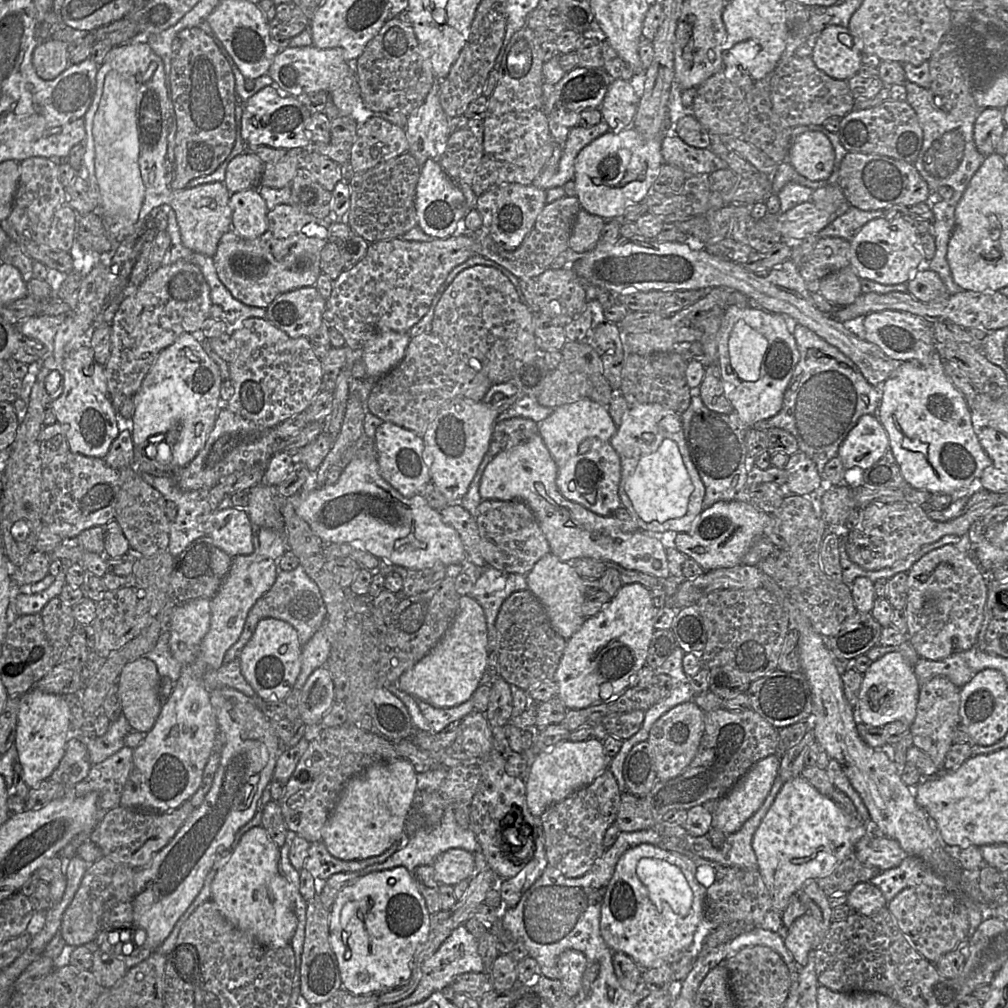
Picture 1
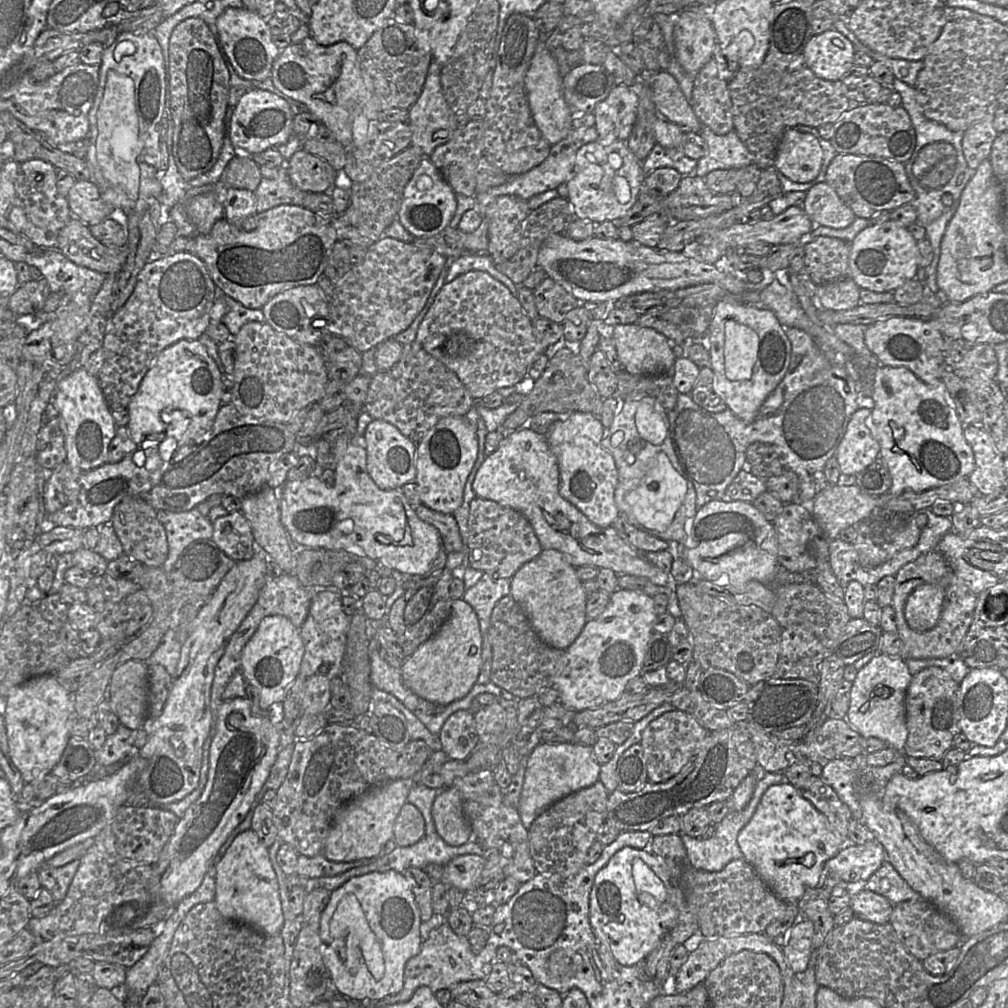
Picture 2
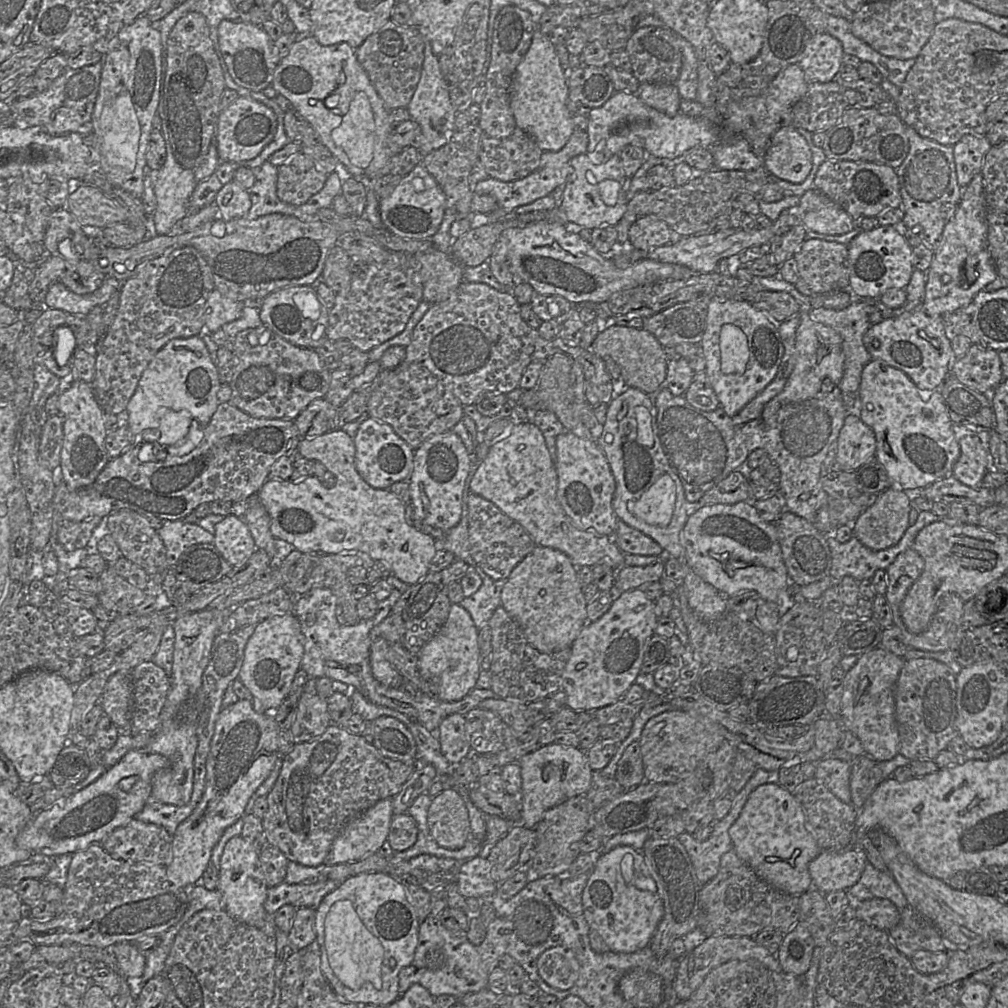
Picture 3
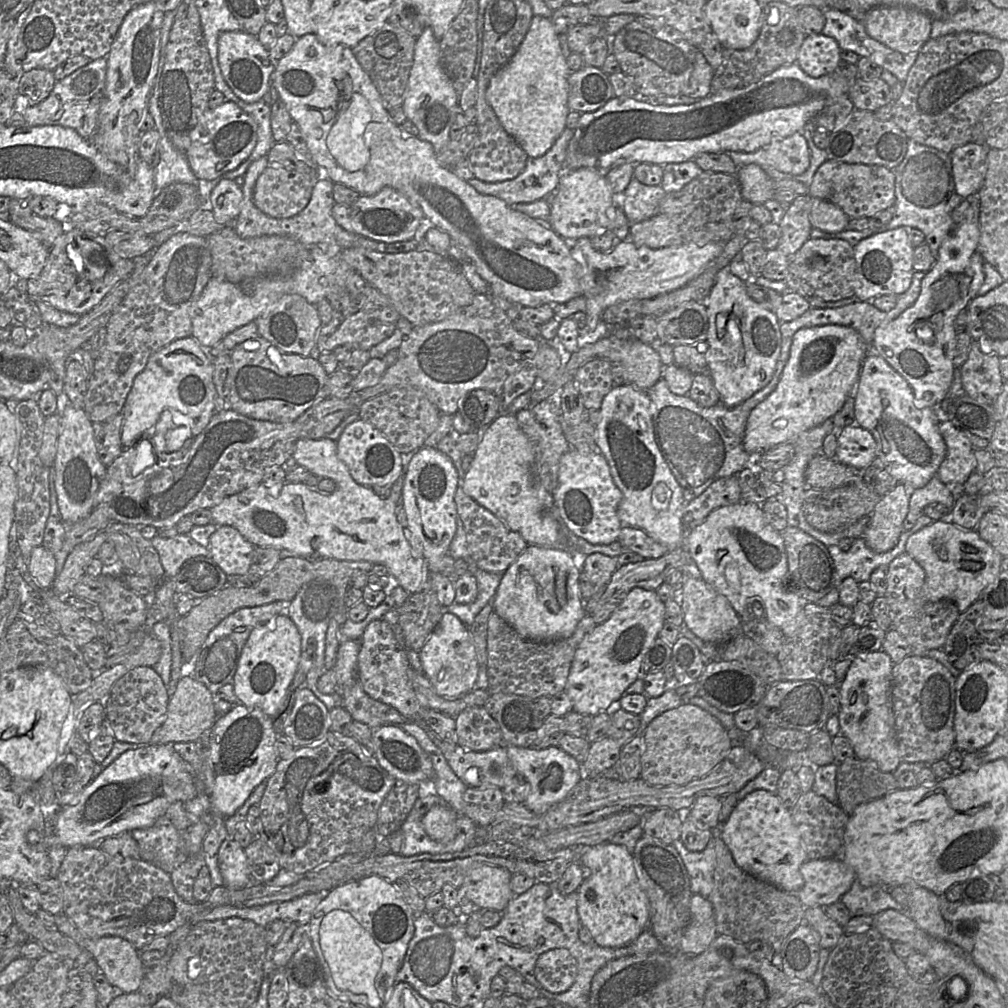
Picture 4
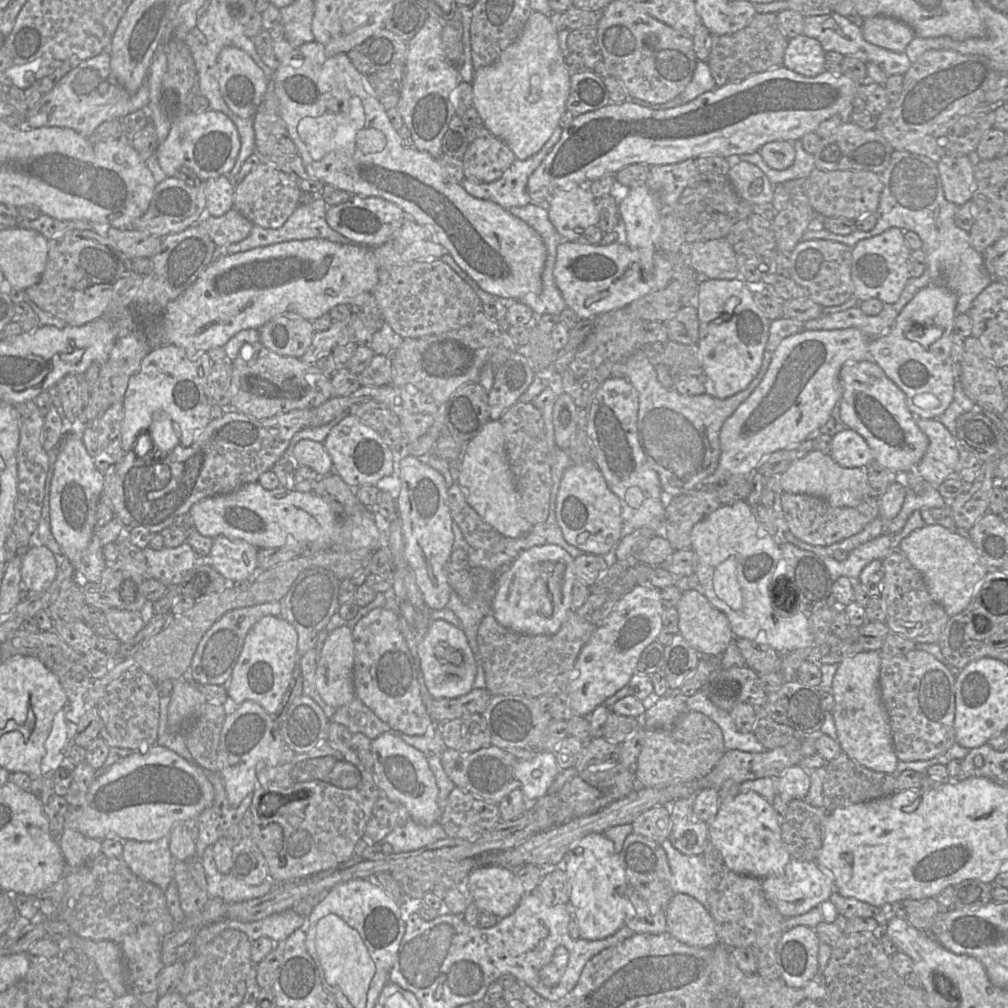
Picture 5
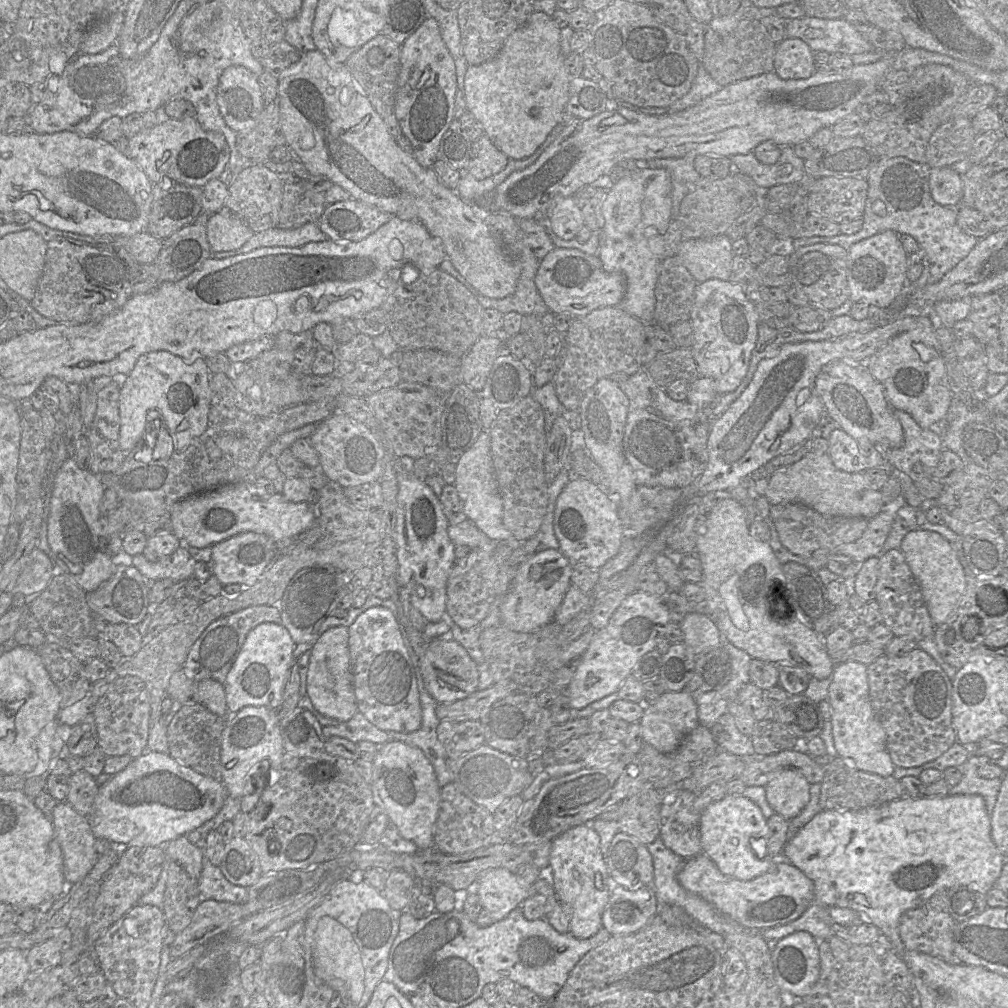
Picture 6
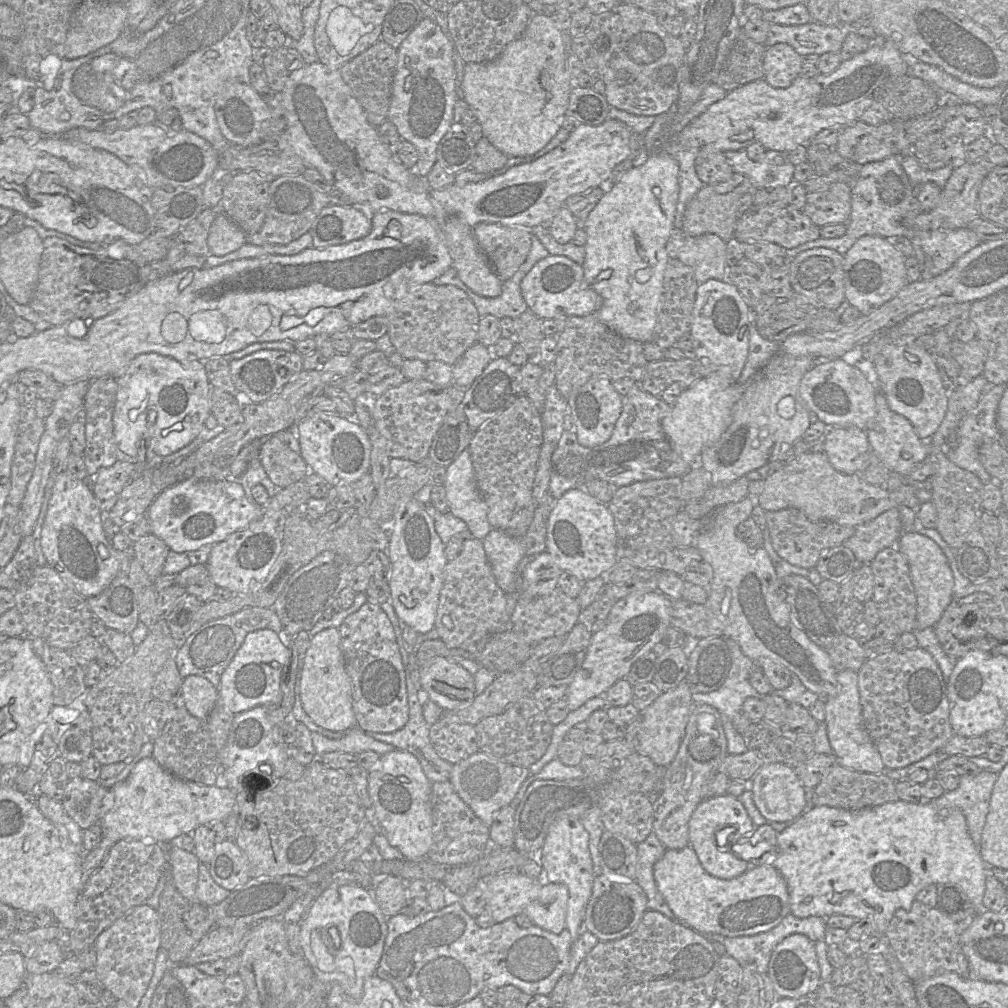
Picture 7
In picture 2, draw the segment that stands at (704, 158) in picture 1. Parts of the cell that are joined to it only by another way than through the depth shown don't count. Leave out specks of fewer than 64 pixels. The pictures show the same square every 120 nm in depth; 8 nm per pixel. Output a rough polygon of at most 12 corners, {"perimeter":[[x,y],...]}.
{"perimeter":[[655,143],[642,161],[646,177],[658,168],[671,167],[686,176],[697,162],[681,147]]}

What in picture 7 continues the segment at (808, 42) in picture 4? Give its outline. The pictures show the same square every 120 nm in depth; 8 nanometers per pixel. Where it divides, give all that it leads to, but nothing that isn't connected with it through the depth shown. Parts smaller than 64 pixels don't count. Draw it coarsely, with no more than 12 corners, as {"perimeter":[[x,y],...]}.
{"perimeter":[[786,43],[764,55],[764,79],[787,88],[799,77],[803,57]]}

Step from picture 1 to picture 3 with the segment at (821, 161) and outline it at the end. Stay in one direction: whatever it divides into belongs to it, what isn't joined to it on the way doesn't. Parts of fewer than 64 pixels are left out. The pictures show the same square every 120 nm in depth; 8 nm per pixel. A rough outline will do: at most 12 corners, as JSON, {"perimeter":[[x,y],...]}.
{"perimeter":[[795,127],[773,134],[764,166],[801,183],[812,153]]}

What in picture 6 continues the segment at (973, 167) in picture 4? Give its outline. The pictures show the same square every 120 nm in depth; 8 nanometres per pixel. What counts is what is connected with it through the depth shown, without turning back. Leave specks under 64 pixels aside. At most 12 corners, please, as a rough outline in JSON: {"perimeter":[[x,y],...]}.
{"perimeter":[[951,167],[931,168],[929,187],[942,206],[958,207],[962,176]]}

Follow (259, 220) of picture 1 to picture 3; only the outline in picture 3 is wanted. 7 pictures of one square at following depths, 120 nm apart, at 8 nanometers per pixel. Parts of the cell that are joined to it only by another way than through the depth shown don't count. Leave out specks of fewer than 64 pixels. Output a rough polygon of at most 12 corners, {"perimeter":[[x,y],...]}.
{"perimeter":[[234,180],[222,186],[214,203],[223,221],[245,217],[248,190]]}

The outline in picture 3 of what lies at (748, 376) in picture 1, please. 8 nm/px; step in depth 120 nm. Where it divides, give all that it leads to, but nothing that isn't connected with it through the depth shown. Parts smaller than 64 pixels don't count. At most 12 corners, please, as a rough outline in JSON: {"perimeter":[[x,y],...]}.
{"perimeter":[[741,328],[720,332],[721,371],[743,374],[749,361]]}

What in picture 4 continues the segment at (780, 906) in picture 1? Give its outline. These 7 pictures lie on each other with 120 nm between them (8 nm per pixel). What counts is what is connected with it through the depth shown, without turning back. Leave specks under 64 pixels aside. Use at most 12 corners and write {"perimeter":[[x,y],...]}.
{"perimeter":[[758,789],[720,837],[745,872],[787,893],[808,860],[791,809]]}

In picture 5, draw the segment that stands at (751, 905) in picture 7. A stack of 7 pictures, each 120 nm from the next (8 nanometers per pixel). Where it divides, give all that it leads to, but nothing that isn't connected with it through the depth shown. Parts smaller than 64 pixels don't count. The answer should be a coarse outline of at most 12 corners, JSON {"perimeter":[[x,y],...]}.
{"perimeter":[[791,859],[781,876],[761,879],[767,901],[784,917],[829,900],[832,873]]}

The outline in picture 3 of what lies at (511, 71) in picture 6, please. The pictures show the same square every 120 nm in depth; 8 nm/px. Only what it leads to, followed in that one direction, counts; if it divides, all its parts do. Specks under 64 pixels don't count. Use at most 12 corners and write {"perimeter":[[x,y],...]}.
{"perimeter":[[539,29],[518,65],[510,107],[543,152],[574,132],[567,74]]}

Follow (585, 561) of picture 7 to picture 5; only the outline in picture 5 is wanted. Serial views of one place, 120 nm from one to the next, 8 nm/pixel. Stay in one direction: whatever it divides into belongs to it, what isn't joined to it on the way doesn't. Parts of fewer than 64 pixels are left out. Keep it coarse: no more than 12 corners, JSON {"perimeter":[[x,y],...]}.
{"perimeter":[[571,464],[556,495],[566,542],[607,555],[622,538],[620,499],[593,464]]}

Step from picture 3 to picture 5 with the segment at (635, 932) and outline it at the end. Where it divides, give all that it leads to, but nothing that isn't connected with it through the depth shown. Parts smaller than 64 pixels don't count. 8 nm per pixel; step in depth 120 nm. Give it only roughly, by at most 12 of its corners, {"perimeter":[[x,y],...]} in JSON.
{"perimeter":[[604,834],[572,844],[557,868],[580,938],[625,926],[631,902],[619,853]]}

